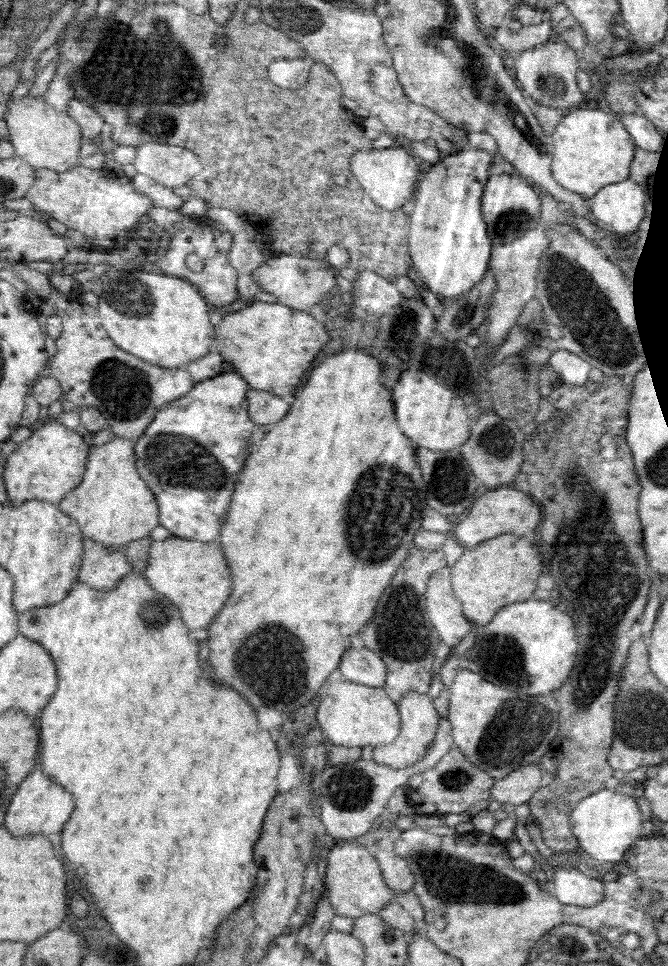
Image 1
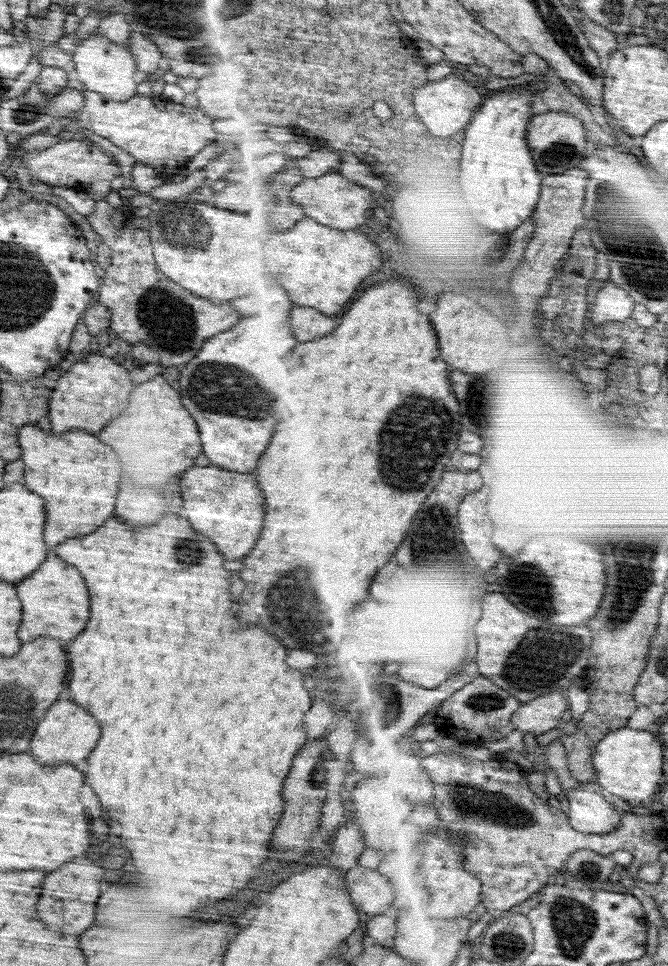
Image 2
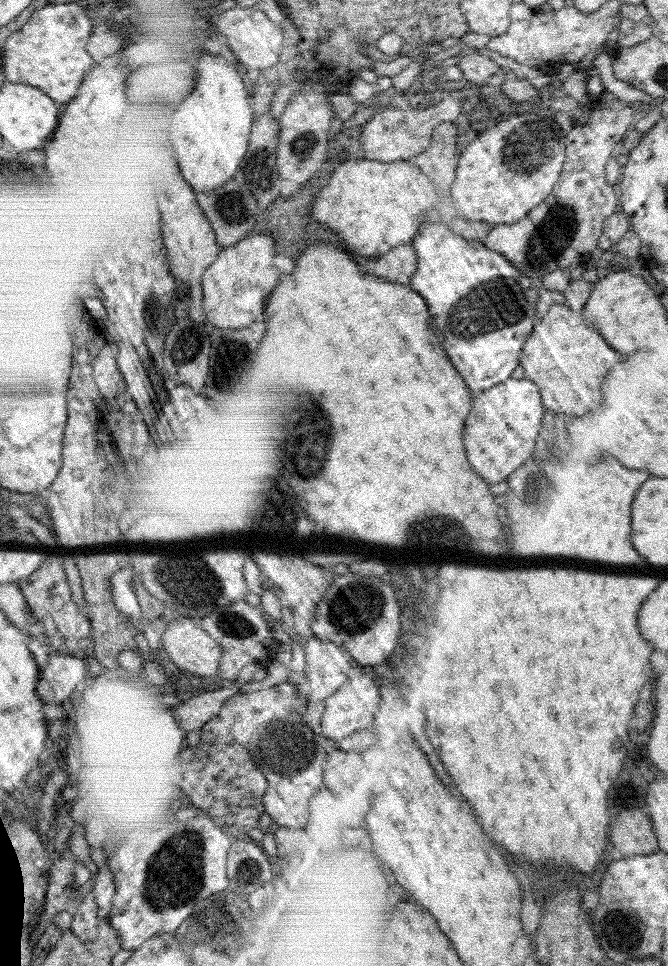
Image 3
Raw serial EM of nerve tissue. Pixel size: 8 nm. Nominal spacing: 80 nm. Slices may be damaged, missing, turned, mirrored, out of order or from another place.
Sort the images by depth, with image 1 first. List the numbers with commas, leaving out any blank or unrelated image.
1, 2, 3

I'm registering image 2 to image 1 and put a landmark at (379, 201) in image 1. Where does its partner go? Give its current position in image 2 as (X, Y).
(432, 124)

